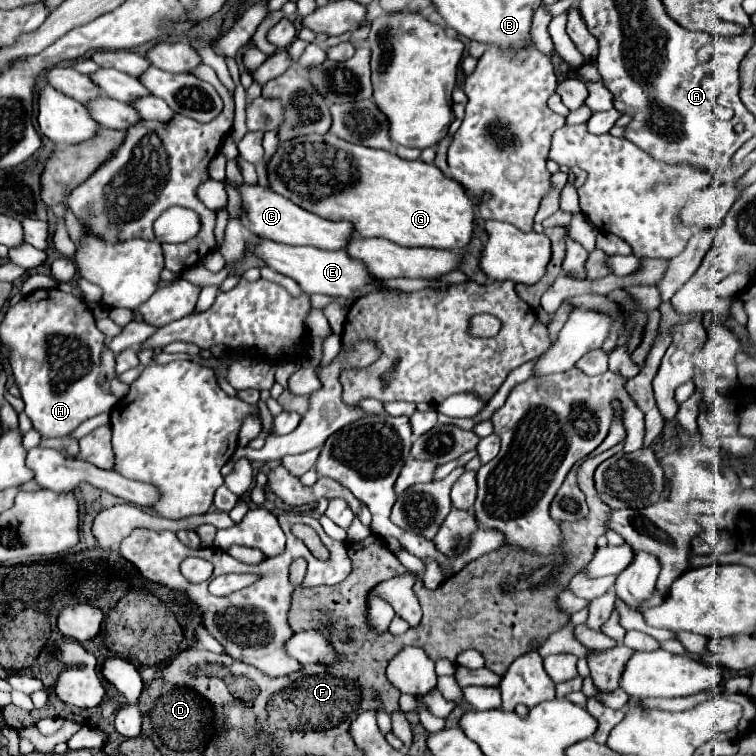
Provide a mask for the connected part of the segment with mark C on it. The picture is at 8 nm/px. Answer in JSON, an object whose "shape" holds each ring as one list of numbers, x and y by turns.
{"shape":[[242,185,240,193,244,197,244,215,240,217,240,221,250,233,256,233,260,237,286,245,312,245,328,251,344,249,346,243,354,237,354,229,352,225,348,225,348,221,328,221,316,217,314,213,308,213,290,199,260,185]]}

